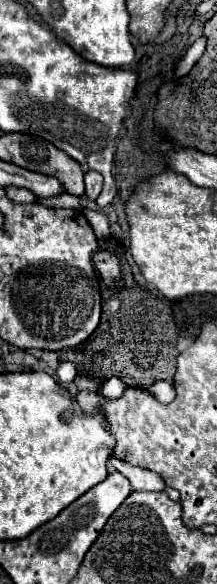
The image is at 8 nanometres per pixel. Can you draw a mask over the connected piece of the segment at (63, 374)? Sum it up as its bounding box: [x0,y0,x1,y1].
[56,362,77,383]

